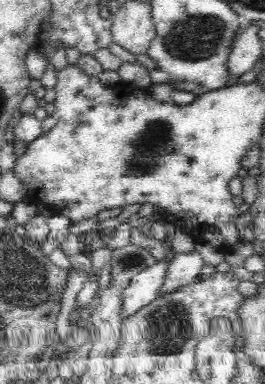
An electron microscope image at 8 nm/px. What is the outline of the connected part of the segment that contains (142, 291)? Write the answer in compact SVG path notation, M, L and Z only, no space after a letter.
M169 259L156 260L155 265L140 271L123 292L122 319L139 311L143 305L151 303L163 287Z

